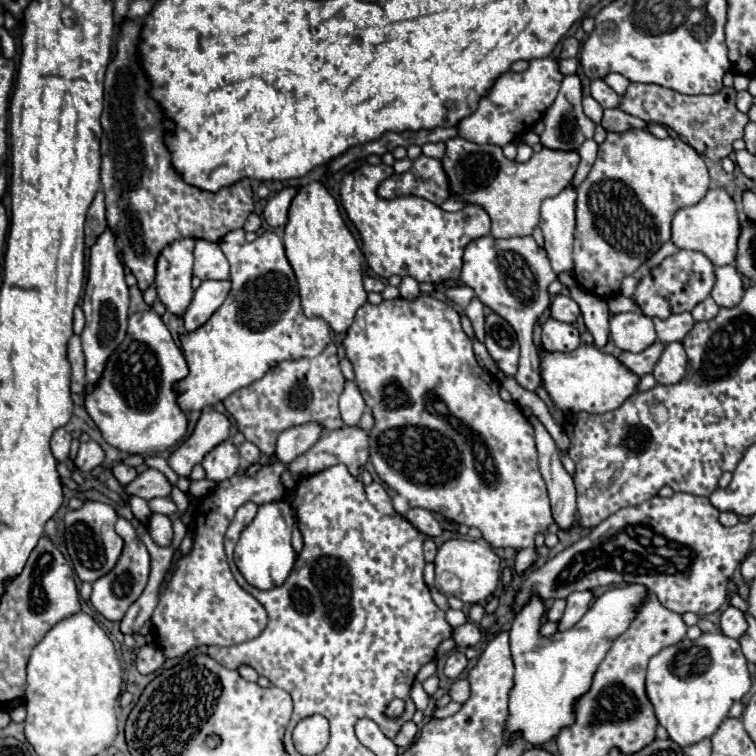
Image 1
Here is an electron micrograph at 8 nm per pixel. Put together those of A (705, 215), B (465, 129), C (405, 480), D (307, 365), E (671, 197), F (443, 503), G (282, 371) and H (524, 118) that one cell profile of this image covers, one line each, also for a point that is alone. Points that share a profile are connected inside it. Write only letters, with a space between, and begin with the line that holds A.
A
B H
C F
D G
E

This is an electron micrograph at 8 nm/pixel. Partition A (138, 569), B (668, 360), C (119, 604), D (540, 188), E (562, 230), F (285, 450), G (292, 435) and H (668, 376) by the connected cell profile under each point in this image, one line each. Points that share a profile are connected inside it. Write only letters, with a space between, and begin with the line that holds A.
A C
B H
D
E
F G

